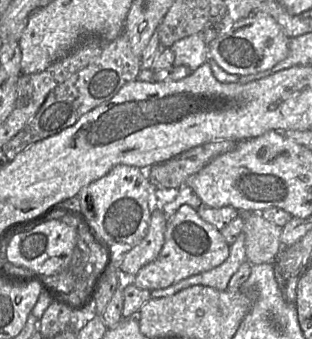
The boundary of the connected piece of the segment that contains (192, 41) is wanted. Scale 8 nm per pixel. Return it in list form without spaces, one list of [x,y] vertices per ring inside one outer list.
[[[202,33],[180,39],[170,48],[175,54],[173,66],[186,66],[192,72],[209,59],[208,45]]]

